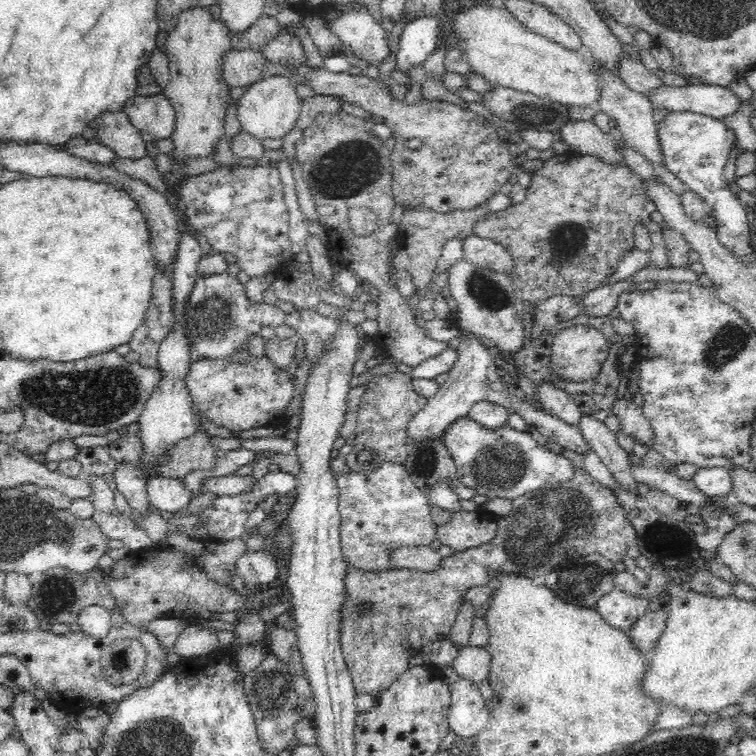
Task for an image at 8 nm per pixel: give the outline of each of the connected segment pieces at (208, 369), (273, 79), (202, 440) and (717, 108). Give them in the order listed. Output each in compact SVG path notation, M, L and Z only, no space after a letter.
M251 356L246 362L228 358L194 361L188 368L187 387L196 420L204 416L233 433L282 423L294 396L294 380L290 374L276 371L266 356Z
M269 76L248 86L248 90L239 99L237 115L242 131L254 138L282 139L295 128L301 114L302 98L296 94L296 86L288 80L288 76Z
M198 429L194 434L172 445L166 452L168 462L160 469L160 474L178 479L196 469L211 469L216 460L216 451L210 437L209 433Z
M687 84L684 87L664 86L648 97L656 109L691 111L694 114L724 119L740 111L744 102L730 88Z

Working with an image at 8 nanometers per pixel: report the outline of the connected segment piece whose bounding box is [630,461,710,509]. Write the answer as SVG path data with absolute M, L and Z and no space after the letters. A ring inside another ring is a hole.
M630 461L630 471L632 477L636 479L637 484L644 483L649 487L658 489L682 503L694 504L698 508L706 508L708 504L708 495L702 494L694 481L678 477L675 473L670 473L658 469L656 467L649 467L644 464L634 464Z

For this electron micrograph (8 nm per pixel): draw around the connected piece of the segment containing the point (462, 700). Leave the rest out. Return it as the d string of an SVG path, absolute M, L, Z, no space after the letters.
M462 677L456 684L452 684L451 692L448 722L456 737L470 744L488 722L490 712L484 704L486 699L482 696L478 683Z

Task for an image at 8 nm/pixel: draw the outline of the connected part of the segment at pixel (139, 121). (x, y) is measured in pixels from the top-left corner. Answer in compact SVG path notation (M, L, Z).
M164 94L139 96L126 103L123 111L133 126L150 139L171 138L175 130L175 109Z

